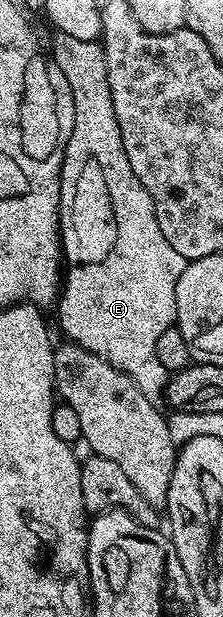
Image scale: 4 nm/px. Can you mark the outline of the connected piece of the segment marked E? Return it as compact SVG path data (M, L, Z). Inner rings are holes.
M60 36L55 45L53 60L59 64L69 87L73 91L73 103L75 104L75 122L73 131L69 135L69 143L65 147L63 166L59 176L59 240L61 242L61 261L65 266L65 272L61 277L61 296L57 301L59 309L59 325L68 342L80 345L86 353L97 355L105 359L115 369L121 370L150 401L158 402L164 396L169 380L169 373L164 364L157 359L158 337L167 329L175 325L175 288L177 279L181 279L181 271L185 271L188 260L186 257L177 255L173 247L169 247L169 239L161 235L161 227L157 227L157 215L153 207L153 199L149 199L149 191L141 187L141 179L133 175L133 167L129 167L129 155L125 155L125 147L121 143L121 127L117 123L117 115L113 111L113 99L107 82L107 68L105 67L105 55L99 41L82 41L72 37Z

